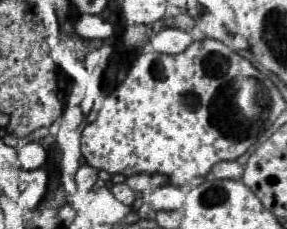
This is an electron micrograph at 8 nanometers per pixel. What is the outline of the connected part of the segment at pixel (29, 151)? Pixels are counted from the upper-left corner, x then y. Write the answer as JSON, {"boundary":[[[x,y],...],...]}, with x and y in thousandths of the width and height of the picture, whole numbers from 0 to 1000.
{"boundary":[[[91,624],[84,642],[63,651],[63,703],[70,703],[70,729],[91,747],[132,738],[160,703],[160,659],[139,624]]]}

